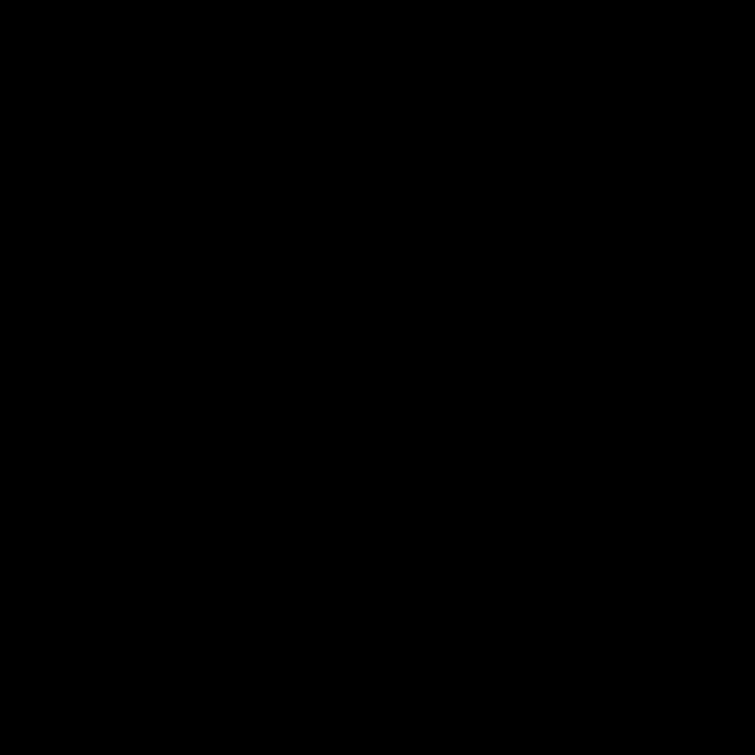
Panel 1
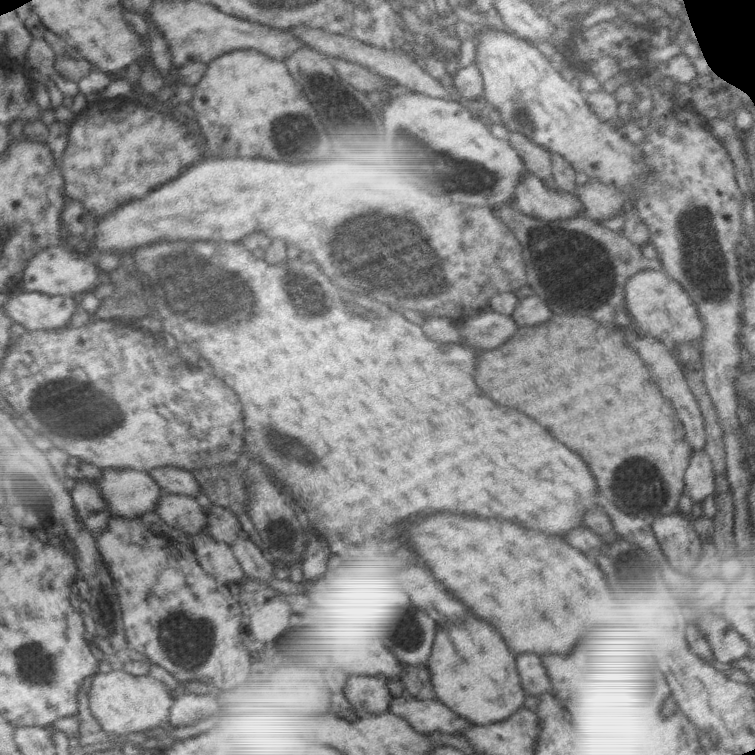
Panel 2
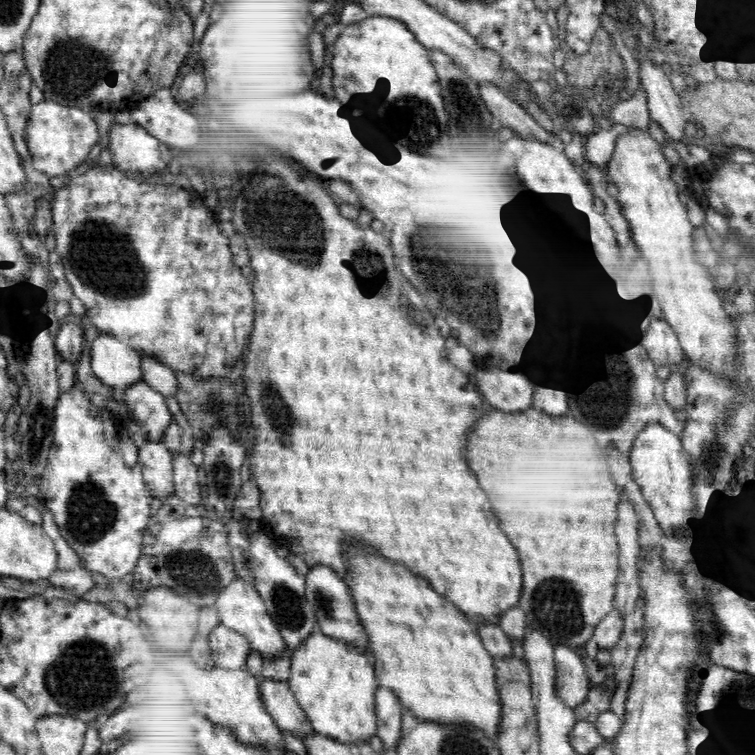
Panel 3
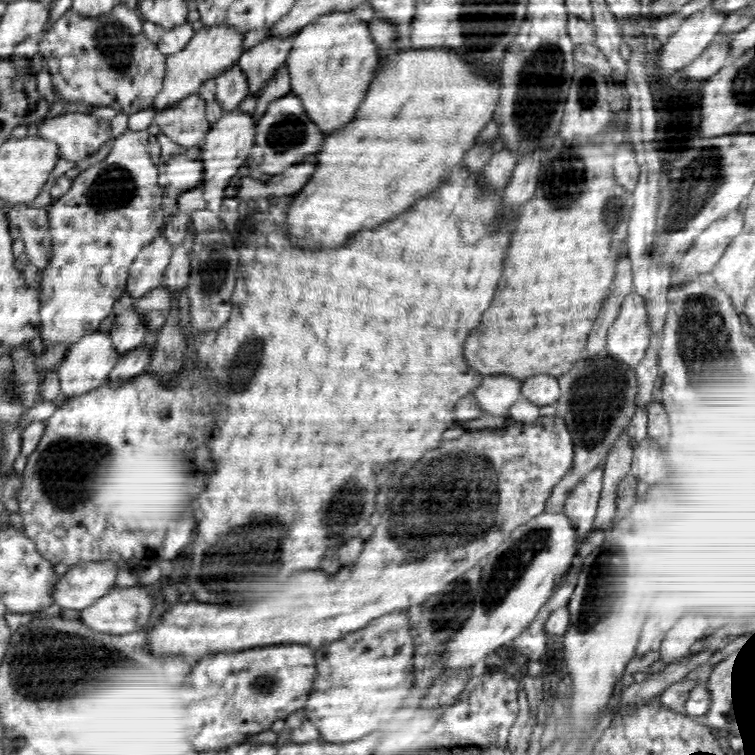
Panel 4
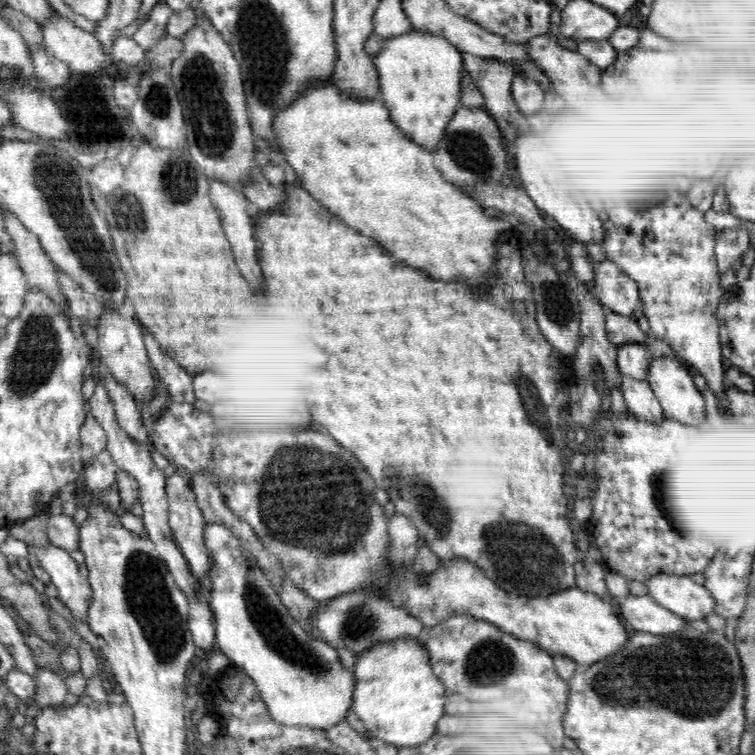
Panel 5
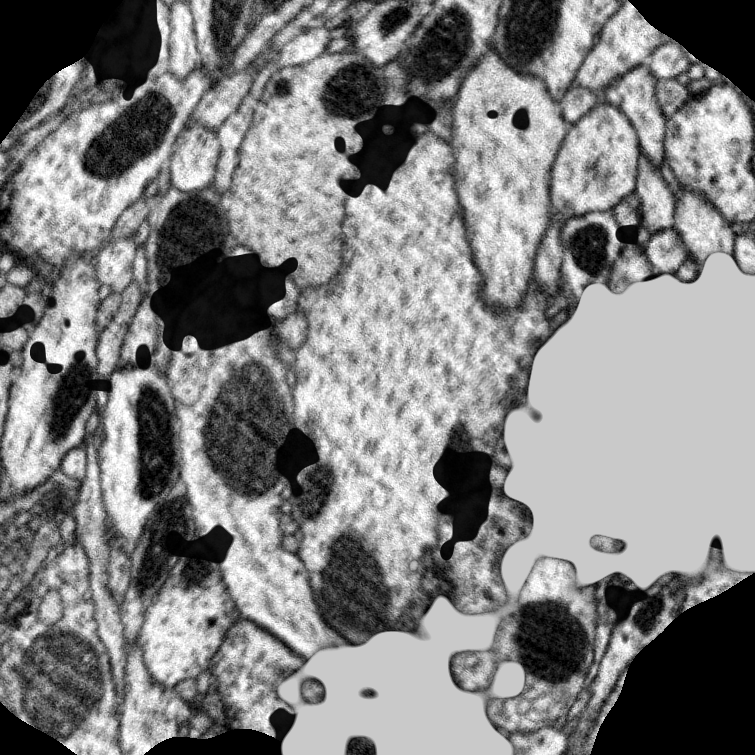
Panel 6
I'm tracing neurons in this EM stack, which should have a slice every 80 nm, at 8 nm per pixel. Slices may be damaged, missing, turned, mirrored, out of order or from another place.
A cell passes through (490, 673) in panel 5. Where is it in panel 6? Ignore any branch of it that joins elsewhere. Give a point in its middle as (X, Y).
(272, 699)

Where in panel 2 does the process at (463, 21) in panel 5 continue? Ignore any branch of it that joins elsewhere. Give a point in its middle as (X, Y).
(513, 737)

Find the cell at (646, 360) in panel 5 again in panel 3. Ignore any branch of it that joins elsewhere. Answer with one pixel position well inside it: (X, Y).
(147, 408)

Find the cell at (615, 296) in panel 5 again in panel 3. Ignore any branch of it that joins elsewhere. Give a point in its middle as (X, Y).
(156, 465)

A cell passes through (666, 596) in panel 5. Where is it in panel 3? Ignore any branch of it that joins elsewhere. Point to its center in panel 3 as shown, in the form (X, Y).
(133, 149)

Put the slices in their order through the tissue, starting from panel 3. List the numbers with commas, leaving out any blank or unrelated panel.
3, 2, 6, 4, 5

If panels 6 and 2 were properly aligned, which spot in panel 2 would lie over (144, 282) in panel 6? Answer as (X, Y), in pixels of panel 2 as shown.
(566, 216)

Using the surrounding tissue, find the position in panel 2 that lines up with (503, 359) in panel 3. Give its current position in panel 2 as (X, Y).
(474, 308)

